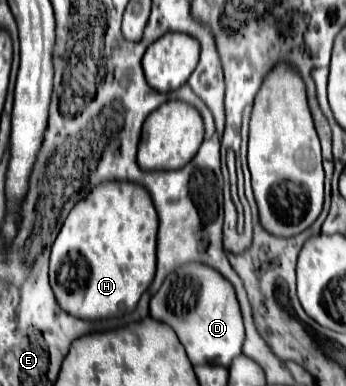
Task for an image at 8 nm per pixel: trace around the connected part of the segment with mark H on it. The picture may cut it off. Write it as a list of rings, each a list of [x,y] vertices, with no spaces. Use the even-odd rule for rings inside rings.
[[[103,181],[93,187],[67,215],[51,249],[49,279],[59,305],[79,319],[121,317],[137,307],[137,301],[155,277],[155,241],[157,211],[143,185],[129,181]]]

